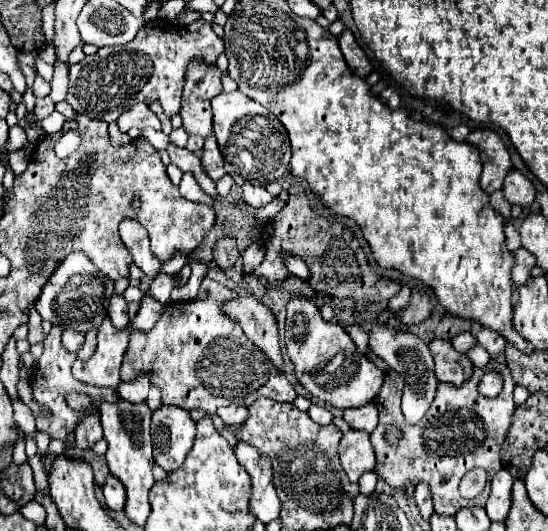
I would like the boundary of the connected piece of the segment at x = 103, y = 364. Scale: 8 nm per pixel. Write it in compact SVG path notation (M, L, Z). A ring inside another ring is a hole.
M105 317L97 327L97 349L85 363L73 365L73 377L95 385L95 387L113 387L119 385L119 367L123 353L129 343L131 329L117 329L111 325L111 319Z

